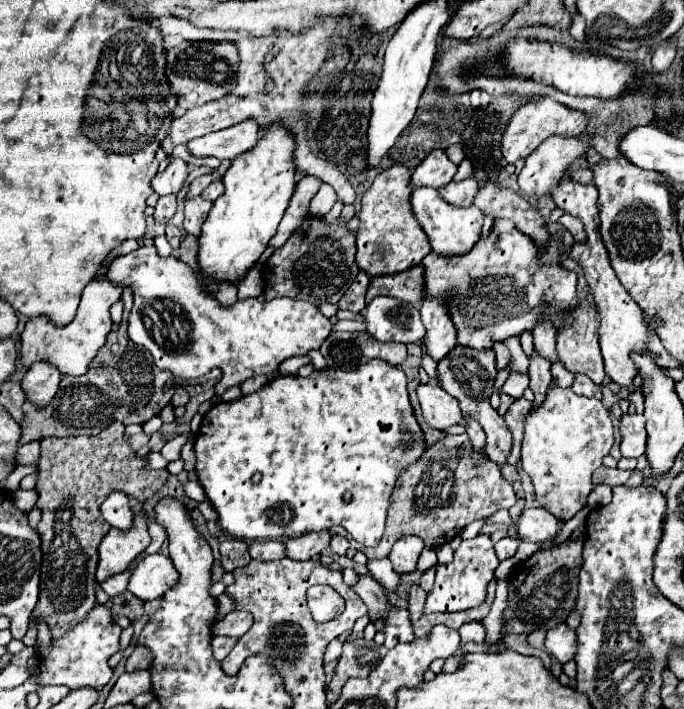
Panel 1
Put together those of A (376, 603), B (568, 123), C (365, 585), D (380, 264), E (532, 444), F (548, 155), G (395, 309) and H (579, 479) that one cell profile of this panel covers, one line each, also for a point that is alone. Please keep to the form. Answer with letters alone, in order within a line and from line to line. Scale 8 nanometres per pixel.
A C
B
D
E H
F
G

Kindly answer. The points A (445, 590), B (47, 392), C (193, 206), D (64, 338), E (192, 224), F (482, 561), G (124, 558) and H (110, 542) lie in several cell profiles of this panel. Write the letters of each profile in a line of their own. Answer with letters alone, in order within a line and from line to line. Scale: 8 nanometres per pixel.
A F
B
C E
D
G H

